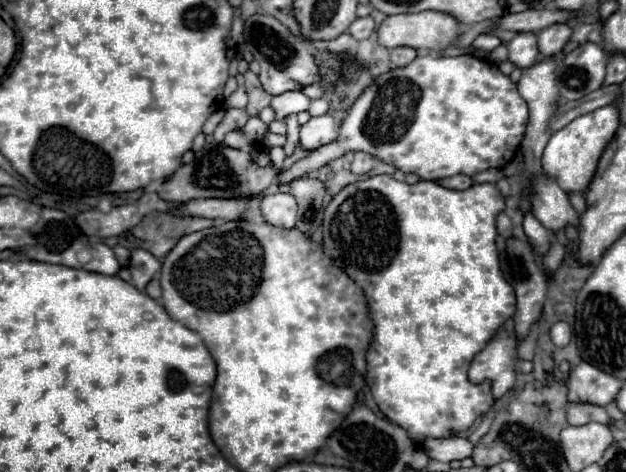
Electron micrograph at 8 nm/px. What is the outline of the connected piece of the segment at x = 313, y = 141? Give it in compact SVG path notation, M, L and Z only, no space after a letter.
M323 114L311 118L305 126L301 126L301 144L305 150L315 150L323 144L333 142L337 134L339 134L339 124L329 114Z

